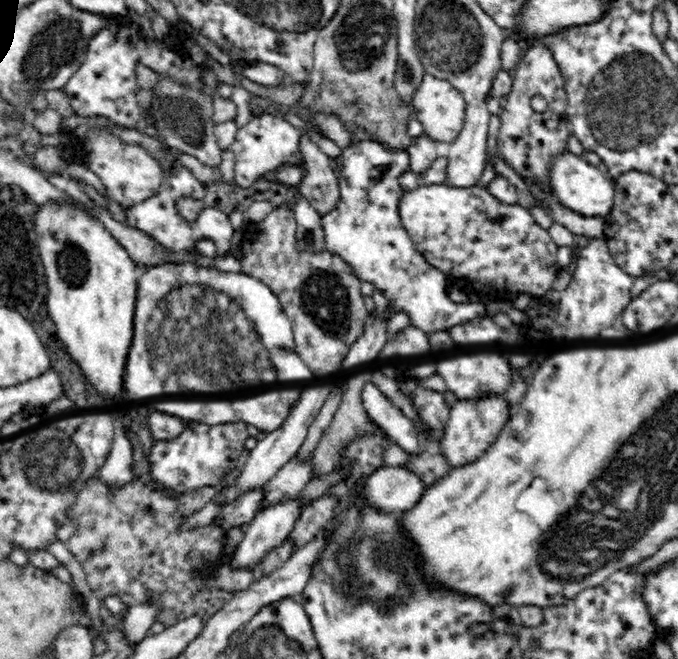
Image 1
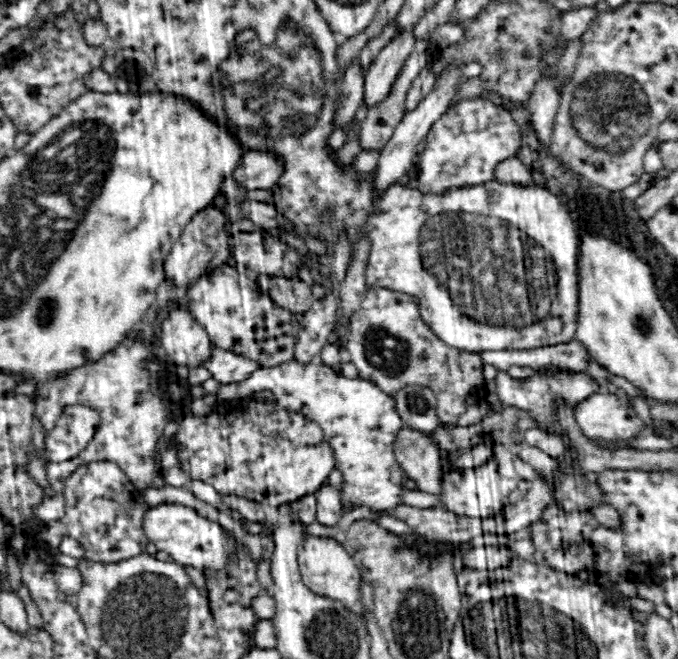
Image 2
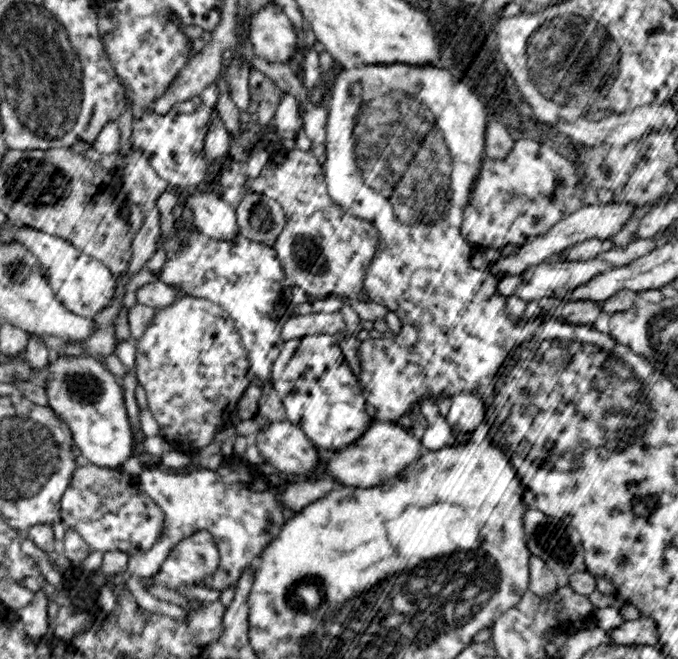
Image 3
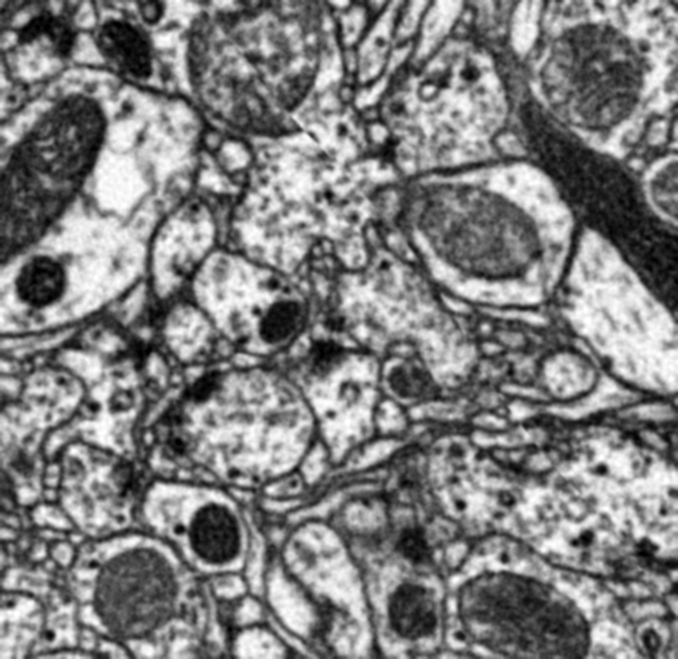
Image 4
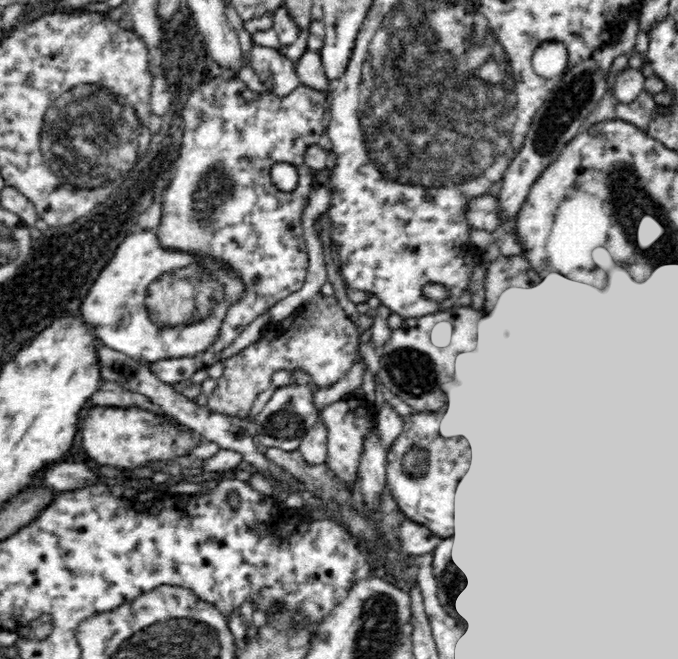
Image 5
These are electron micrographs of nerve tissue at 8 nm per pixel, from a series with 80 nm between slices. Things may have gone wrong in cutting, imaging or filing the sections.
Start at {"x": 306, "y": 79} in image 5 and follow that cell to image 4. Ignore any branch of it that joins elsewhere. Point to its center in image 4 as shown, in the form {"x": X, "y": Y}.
{"x": 353, "y": 24}

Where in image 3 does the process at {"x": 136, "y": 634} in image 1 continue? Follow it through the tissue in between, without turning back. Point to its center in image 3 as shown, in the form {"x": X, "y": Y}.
{"x": 662, "y": 216}

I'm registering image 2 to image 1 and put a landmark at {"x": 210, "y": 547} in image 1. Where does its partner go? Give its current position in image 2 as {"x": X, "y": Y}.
{"x": 432, "y": 60}

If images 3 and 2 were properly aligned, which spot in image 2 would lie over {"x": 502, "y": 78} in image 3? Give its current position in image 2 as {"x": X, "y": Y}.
{"x": 584, "y": 182}

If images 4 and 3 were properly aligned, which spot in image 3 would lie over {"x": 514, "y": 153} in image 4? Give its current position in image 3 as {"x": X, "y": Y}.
{"x": 483, "y": 125}

